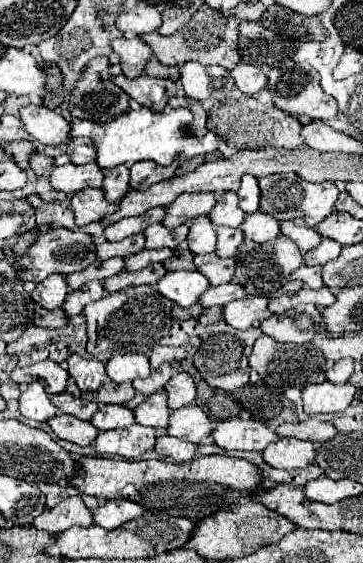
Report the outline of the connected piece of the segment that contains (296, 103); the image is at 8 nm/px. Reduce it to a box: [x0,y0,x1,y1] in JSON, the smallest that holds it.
[239,22,339,120]

